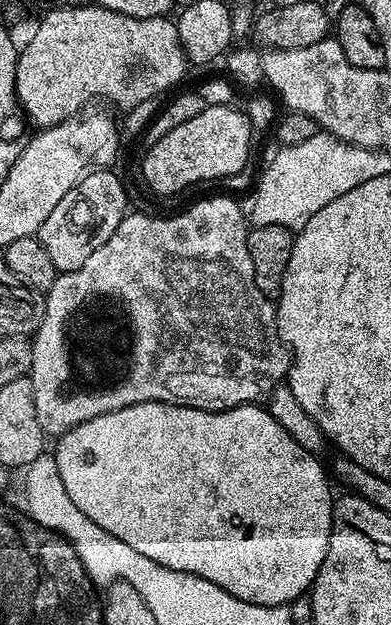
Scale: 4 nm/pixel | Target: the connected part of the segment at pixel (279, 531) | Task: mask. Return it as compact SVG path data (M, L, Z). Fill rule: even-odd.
M169 402L134 404L130 408L118 408L118 412L94 416L94 420L86 420L59 435L55 442L54 453L58 464L58 476L62 484L66 484L70 500L74 500L74 504L78 504L78 508L82 508L82 512L86 512L86 516L90 516L90 520L98 524L98 528L106 528L110 536L118 536L122 544L130 544L134 552L142 552L142 556L154 560L154 564L174 568L174 572L190 572L194 576L202 576L202 580L218 584L218 588L230 592L230 596L238 596L238 600L246 600L250 604L259 606L288 606L296 598L307 595L312 589L312 582L326 556L332 530L332 520L326 520L320 514L314 514L312 522L318 522L316 526L306 524L310 522L312 516L308 516L308 520L304 518L304 488L310 490L308 482L314 482L312 464L317 455L302 448L298 441L278 424L278 420L268 414L263 405L249 404L235 406L229 410L203 410L189 406L175 406Z

